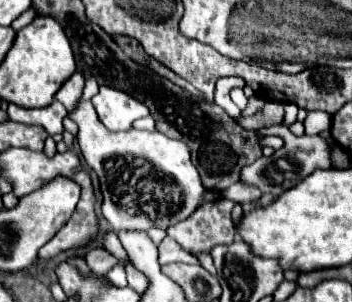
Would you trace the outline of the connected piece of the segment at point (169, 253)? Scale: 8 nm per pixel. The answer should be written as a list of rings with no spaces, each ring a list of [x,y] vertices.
[[[163,238],[161,244],[157,246],[159,250],[159,264],[171,264],[171,262],[183,262],[183,264],[199,264],[199,260],[195,256],[191,256],[191,252],[183,252],[171,238]]]

